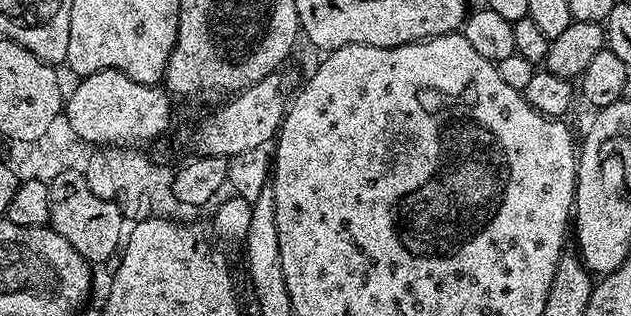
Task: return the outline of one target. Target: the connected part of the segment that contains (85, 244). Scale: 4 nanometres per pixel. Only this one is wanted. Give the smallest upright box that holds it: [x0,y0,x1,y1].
[47,170,126,266]

